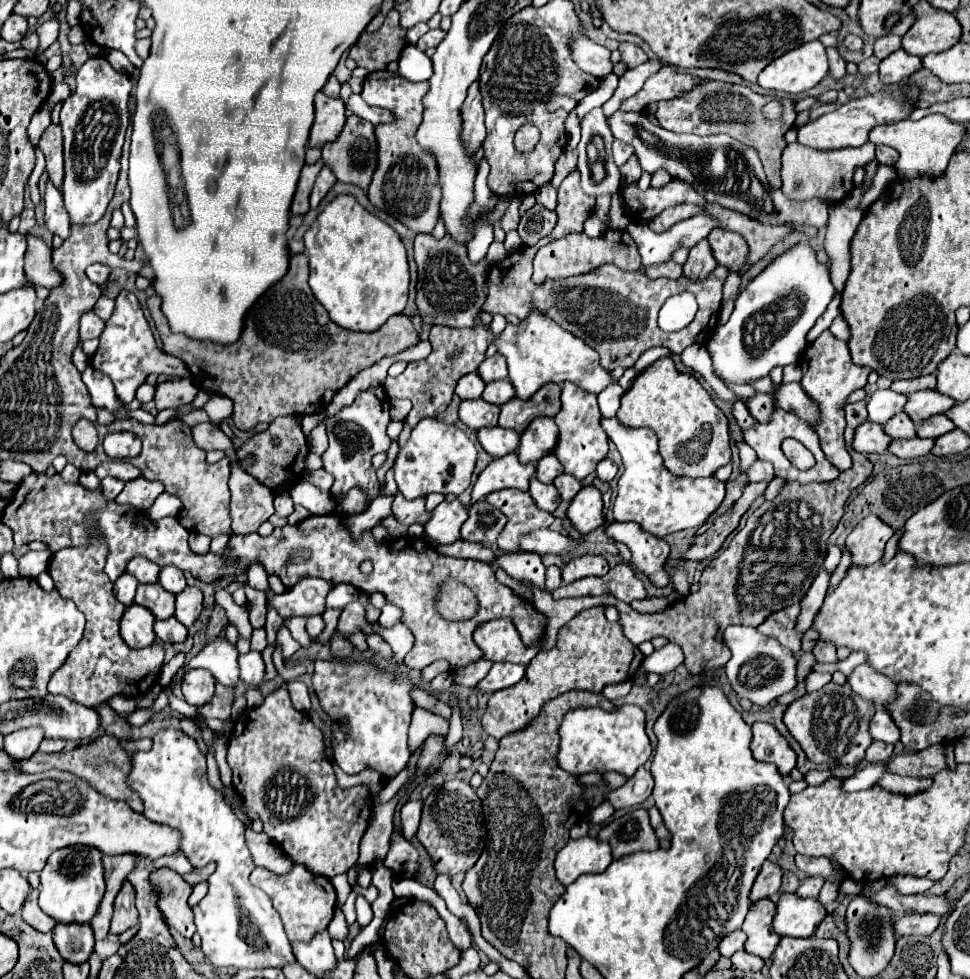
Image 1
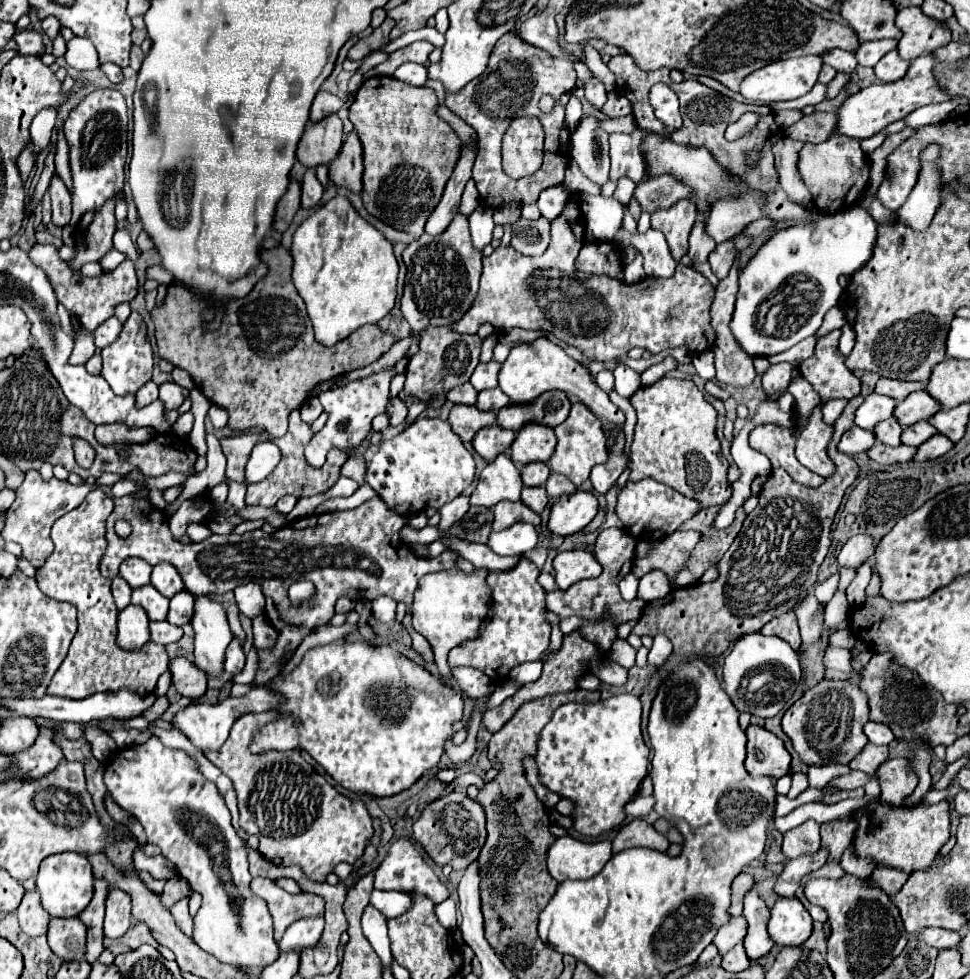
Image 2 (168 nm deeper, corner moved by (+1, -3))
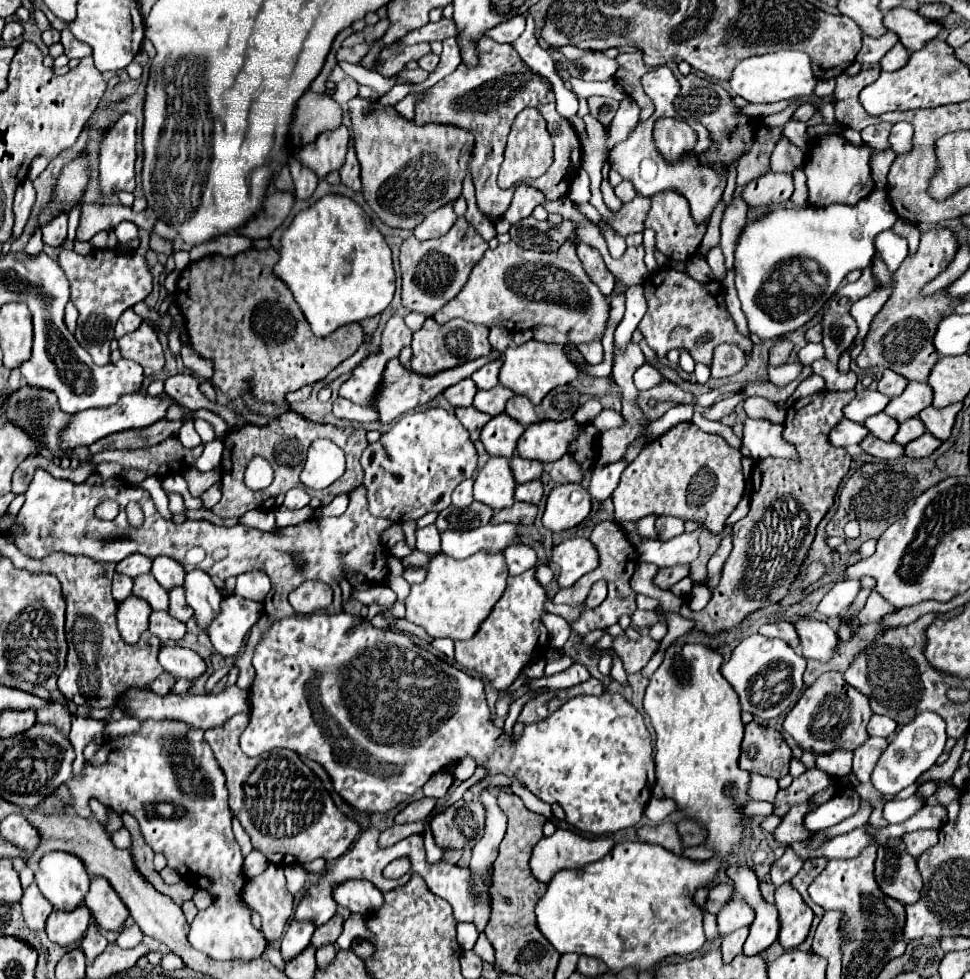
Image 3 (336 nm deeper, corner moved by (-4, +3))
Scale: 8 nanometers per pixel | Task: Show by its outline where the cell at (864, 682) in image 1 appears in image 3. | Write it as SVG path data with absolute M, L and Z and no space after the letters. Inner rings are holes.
M804 617L804 619L798 619L794 627L800 635L804 657L826 663L838 653L838 647L840 647L838 633L826 621Z

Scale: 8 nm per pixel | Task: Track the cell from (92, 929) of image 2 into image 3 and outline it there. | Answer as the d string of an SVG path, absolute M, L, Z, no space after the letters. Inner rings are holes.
M90 921L88 931L86 931L86 937L82 939L82 951L86 955L86 961L92 963L106 947L108 947L108 941L100 933L100 927L96 927L96 921Z

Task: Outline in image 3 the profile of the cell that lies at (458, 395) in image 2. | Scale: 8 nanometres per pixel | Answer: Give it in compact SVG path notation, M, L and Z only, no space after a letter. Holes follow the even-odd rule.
M462 379L460 383L448 387L448 389L444 391L444 397L446 397L454 407L470 407L476 393L478 393L478 387L474 385L474 381L472 381L472 379Z

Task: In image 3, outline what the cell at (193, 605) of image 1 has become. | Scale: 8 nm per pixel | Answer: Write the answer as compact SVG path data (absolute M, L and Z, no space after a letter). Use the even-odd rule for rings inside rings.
M184 587L170 589L170 609L168 613L178 621L188 621L192 617L192 607L186 603Z

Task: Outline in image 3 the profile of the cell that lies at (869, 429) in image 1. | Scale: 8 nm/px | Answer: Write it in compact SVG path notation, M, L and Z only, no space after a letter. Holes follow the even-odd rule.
M842 419L832 431L830 431L830 443L834 447L848 447L854 443L860 443L864 437L868 435L868 431L864 429L864 425L856 425L848 419Z

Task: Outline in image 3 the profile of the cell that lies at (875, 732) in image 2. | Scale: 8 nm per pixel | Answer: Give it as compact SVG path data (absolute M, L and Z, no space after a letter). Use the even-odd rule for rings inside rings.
M874 715L868 723L868 735L878 735L878 737L890 737L894 729L898 727L896 721L892 721L886 715Z

